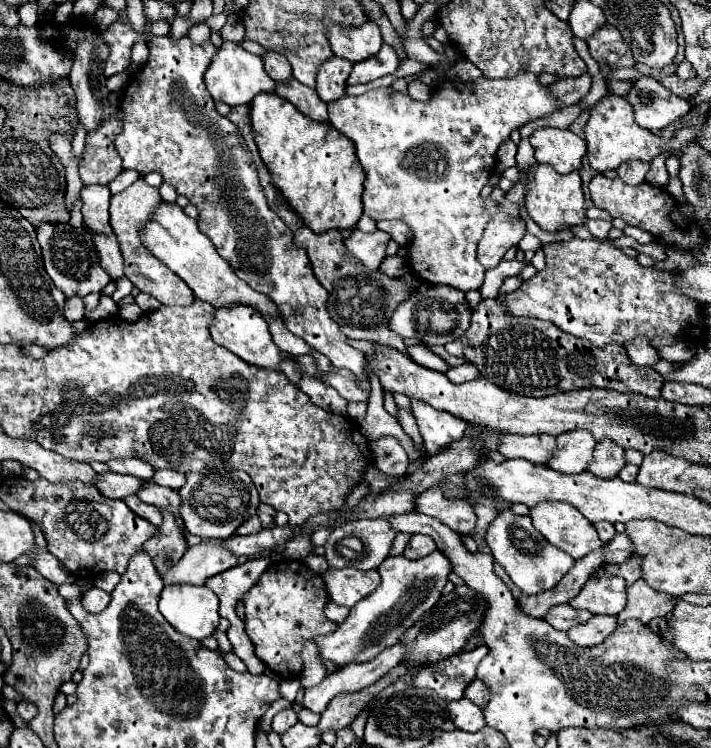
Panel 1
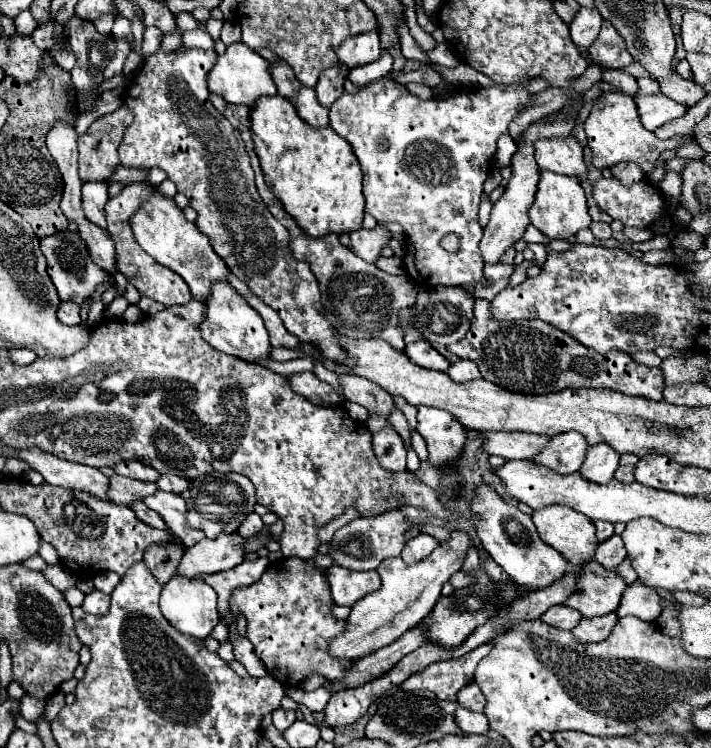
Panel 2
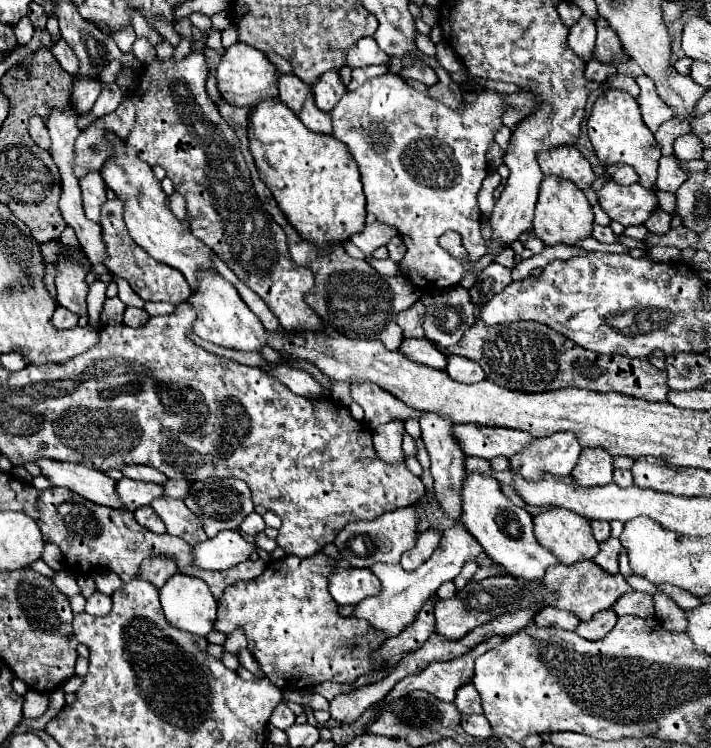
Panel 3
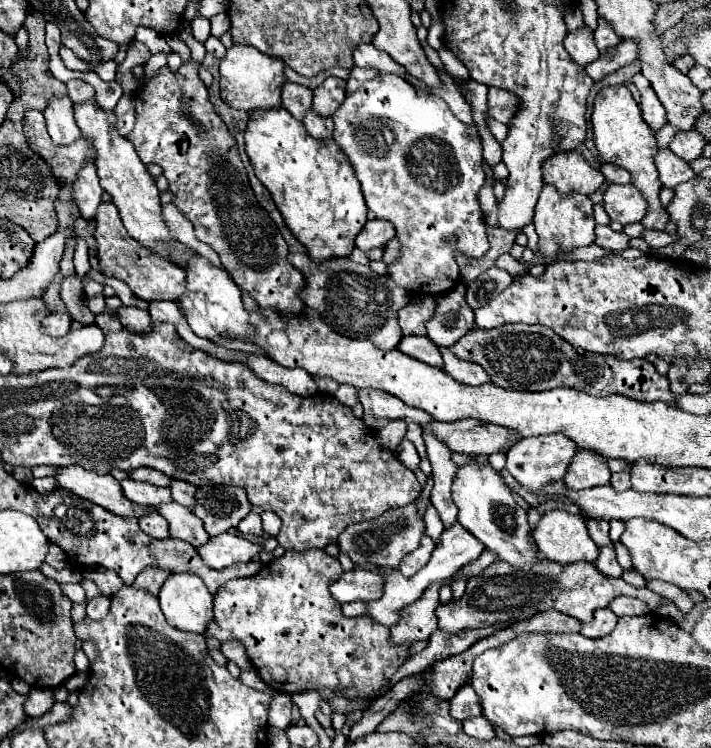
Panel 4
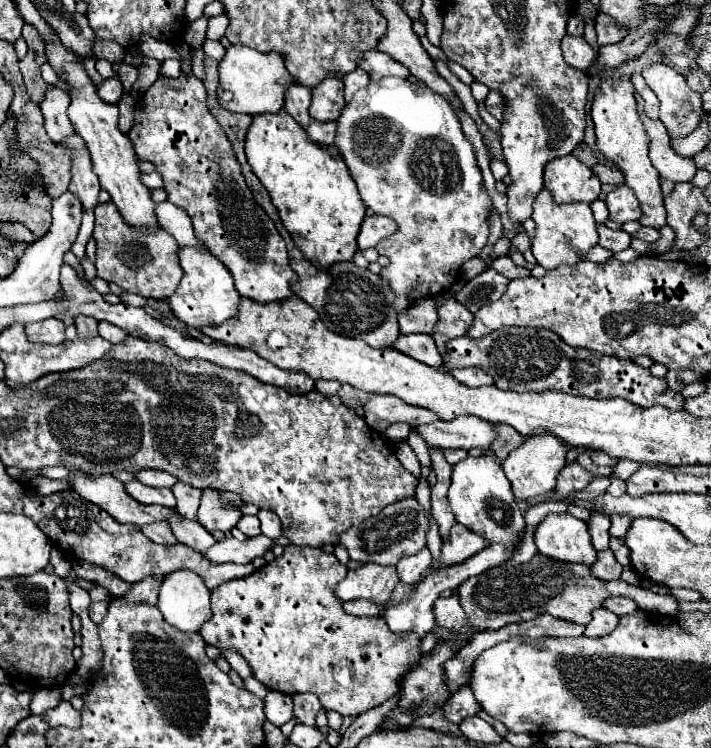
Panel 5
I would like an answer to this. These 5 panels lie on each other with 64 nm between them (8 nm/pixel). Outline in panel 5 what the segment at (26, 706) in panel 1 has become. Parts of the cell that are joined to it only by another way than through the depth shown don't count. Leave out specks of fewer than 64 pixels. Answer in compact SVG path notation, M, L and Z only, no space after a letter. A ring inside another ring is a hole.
M40 688L32 694L30 712L32 714L44 714L46 710L58 706L60 702L60 690L58 688Z

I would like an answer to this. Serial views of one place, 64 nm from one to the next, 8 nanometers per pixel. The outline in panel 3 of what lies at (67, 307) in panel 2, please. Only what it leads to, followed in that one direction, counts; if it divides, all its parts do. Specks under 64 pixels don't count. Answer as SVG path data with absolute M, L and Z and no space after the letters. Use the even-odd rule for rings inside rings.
M58 306L56 312L54 312L52 322L54 322L54 326L58 326L58 328L74 328L74 326L78 326L78 316L76 316L74 312L70 312L68 308Z

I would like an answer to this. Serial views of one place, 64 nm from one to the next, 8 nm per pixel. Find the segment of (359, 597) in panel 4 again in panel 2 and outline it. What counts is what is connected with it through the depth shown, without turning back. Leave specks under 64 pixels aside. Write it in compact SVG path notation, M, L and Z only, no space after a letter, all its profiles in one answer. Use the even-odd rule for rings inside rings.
M330 566L326 570L326 578L330 584L332 598L338 606L354 606L366 594L378 590L380 576L376 570L356 572L340 566Z

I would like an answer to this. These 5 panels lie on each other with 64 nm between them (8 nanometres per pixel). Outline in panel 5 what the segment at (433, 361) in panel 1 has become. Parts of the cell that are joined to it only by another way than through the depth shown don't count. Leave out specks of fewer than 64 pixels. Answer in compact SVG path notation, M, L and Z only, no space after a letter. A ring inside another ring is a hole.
M408 334L400 336L394 342L394 348L402 354L420 360L432 368L442 368L442 356L434 344L434 338L430 334Z

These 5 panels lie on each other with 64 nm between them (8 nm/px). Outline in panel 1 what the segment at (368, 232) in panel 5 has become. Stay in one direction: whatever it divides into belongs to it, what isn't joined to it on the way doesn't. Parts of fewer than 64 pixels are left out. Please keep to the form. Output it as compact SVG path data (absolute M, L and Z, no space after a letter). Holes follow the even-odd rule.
M354 230L350 238L344 240L348 254L356 258L366 270L378 270L380 262L386 258L386 244L390 240L390 234L376 230L372 234Z

